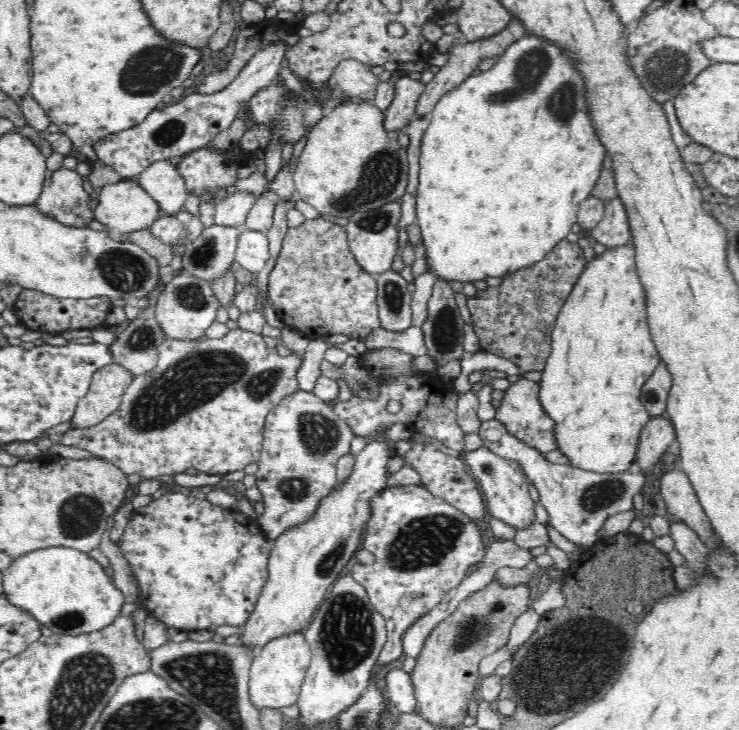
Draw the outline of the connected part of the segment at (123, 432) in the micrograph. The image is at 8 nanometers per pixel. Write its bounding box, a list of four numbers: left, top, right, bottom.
[60,327,302,479]

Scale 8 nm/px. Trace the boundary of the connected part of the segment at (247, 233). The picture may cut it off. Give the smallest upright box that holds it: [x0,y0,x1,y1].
[235,228,270,274]

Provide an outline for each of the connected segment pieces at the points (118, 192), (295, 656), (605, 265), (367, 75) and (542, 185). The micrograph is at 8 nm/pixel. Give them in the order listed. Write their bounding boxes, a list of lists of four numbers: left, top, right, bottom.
[[91,178,160,236],[247,633,311,709],[537,243,660,473],[331,59,379,102],[414,35,606,284]]

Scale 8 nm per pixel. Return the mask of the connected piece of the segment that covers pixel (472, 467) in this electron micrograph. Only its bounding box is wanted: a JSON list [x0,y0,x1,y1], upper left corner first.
[461,446,538,530]

